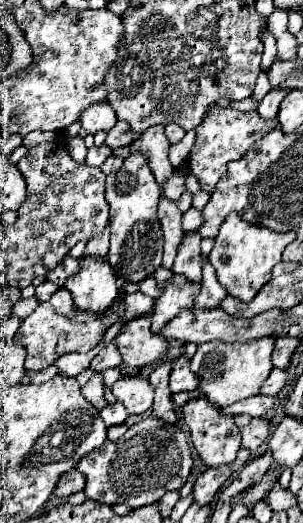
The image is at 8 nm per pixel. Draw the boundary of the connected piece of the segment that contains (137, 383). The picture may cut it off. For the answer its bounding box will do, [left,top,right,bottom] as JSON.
[111,375,153,413]

